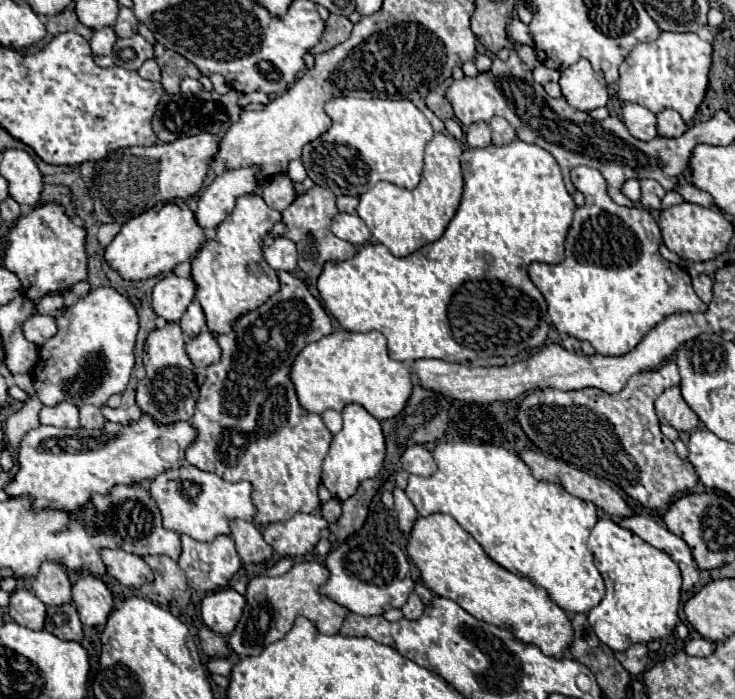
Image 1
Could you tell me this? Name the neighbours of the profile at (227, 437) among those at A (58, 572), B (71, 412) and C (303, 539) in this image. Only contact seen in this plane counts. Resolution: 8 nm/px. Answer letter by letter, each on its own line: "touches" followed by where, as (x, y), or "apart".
A: apart
B: apart
C: touches (290, 517)

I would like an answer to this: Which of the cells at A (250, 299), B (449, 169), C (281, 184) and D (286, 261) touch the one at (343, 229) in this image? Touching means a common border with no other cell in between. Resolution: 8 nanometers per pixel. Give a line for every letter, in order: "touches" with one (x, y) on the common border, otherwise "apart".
A: apart
B: touches (365, 225)
C: apart
D: apart

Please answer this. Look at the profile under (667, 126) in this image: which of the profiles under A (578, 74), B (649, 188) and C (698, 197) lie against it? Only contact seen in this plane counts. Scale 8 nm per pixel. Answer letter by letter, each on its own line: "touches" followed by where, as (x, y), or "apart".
A: apart
B: apart
C: apart

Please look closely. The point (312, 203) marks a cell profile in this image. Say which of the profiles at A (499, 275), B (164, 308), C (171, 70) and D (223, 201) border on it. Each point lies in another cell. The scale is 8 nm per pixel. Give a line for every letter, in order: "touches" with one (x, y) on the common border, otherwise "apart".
A: touches (336, 260)
B: apart
C: apart
D: apart

